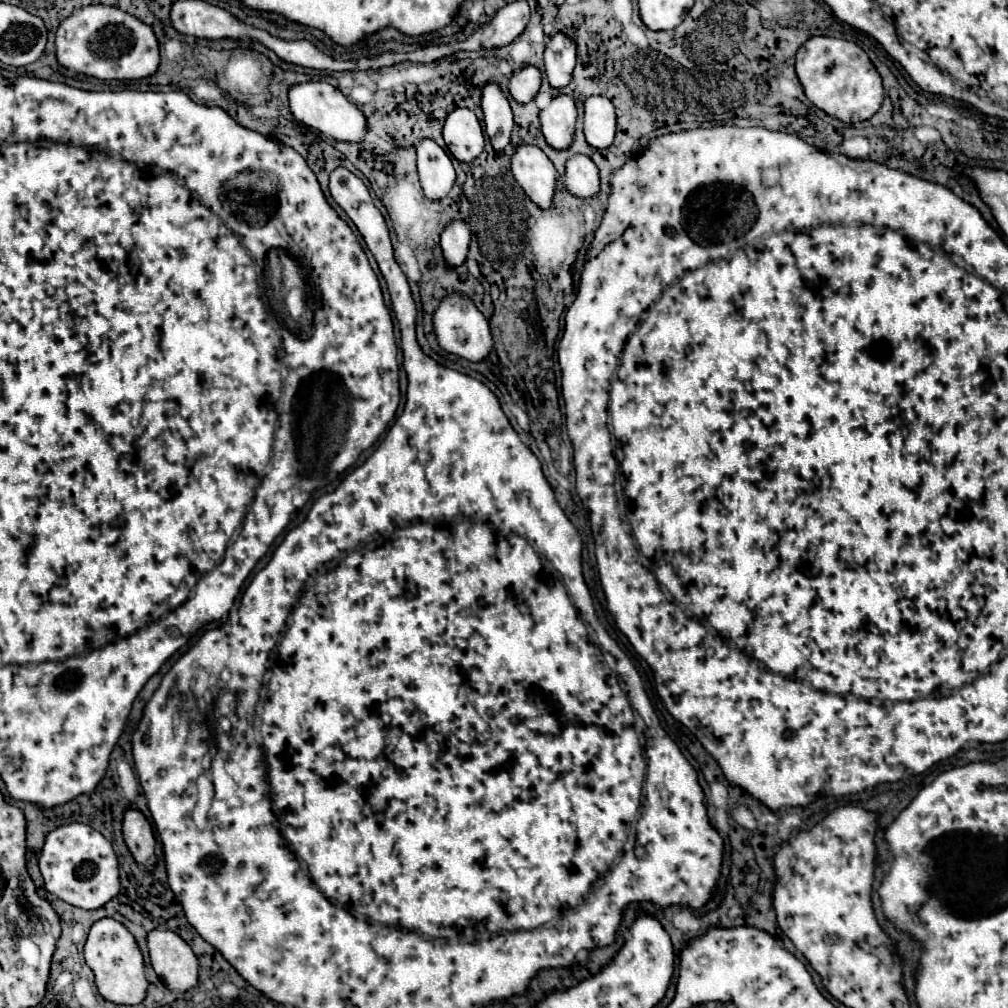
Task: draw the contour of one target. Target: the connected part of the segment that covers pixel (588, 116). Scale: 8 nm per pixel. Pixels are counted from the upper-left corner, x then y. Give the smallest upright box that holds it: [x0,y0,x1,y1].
[585,97,615,149]

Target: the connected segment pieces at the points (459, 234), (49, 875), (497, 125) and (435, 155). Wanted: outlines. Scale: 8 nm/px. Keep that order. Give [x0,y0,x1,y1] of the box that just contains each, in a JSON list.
[[441,221,471,269],[39,823,119,909],[483,83,513,151],[417,139,455,199]]

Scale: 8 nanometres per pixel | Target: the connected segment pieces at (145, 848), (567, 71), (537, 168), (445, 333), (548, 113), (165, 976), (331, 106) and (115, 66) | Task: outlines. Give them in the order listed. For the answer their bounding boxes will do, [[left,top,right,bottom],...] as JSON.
[[123,809,157,871],[545,33,575,89],[511,145,555,209],[433,293,493,363],[539,95,577,151],[147,929,197,993],[289,81,369,143],[55,5,159,81]]

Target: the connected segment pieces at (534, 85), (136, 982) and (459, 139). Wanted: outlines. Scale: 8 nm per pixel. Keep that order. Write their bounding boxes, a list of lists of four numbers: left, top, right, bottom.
[[509,67,541,103],[83,917,148,1005],[443,109,485,163]]

